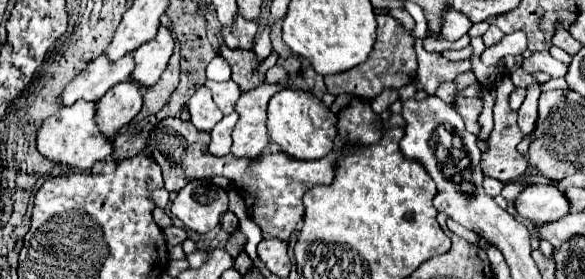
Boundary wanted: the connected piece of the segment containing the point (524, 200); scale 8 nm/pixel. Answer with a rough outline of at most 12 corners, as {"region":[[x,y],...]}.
{"region":[[551,185],[523,189],[515,207],[533,223],[569,213],[567,197]]}

